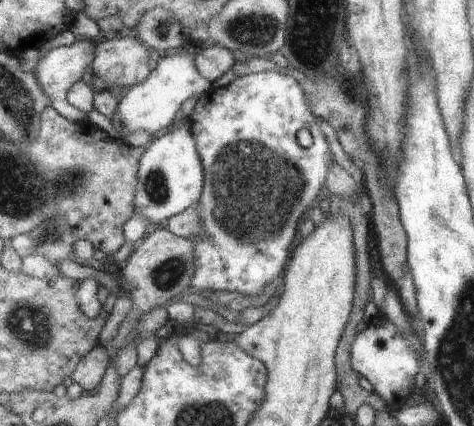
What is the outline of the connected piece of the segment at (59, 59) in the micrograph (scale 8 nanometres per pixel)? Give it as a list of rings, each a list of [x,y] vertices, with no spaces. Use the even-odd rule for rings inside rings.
[[[77,38],[77,41],[70,46],[58,46],[48,50],[48,54],[44,54],[44,58],[40,58],[36,67],[36,80],[42,88],[42,92],[48,96],[49,106],[57,110],[65,120],[78,124],[78,122],[86,122],[89,114],[84,114],[66,100],[66,92],[73,88],[78,80],[82,79],[85,70],[92,66],[94,62],[94,50],[98,41],[89,40],[88,38]]]

